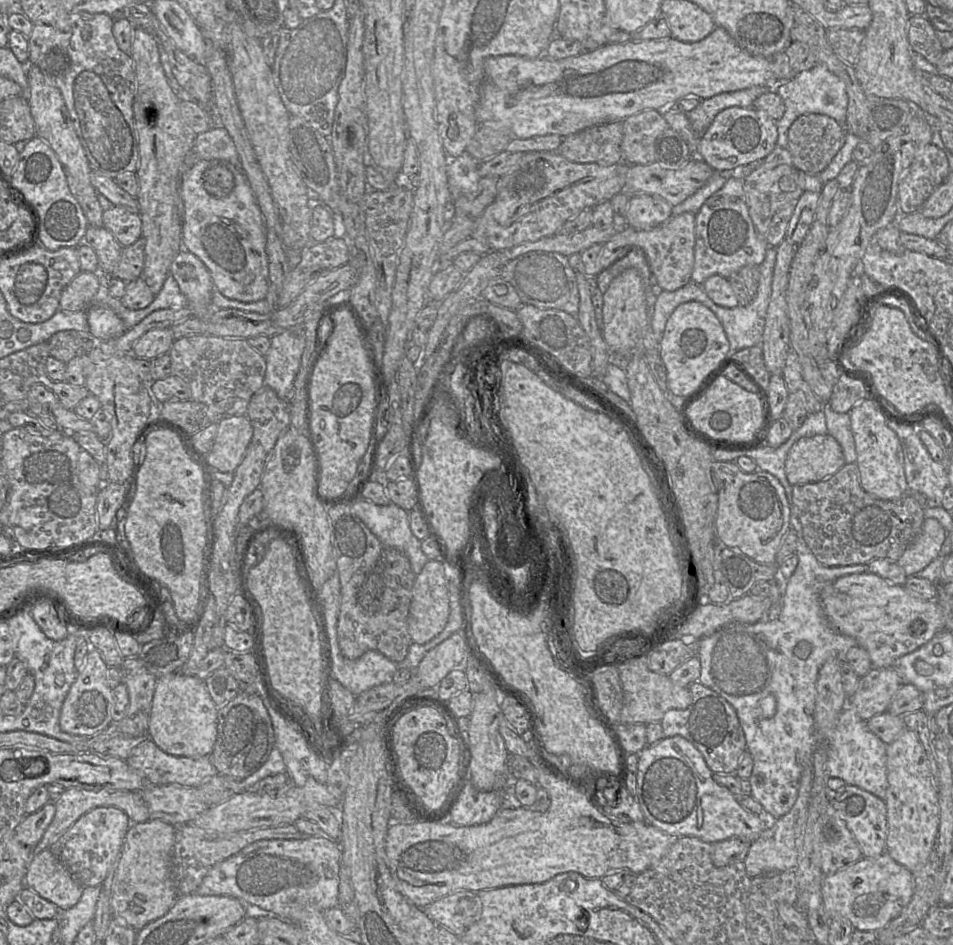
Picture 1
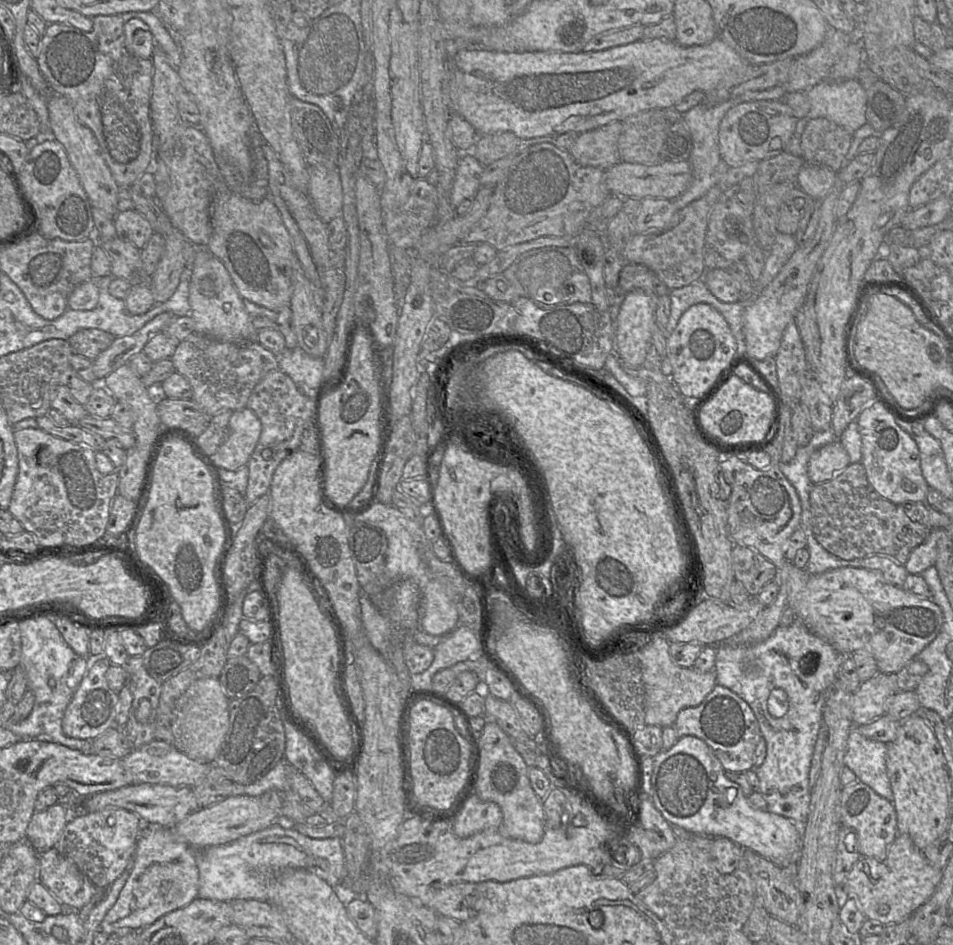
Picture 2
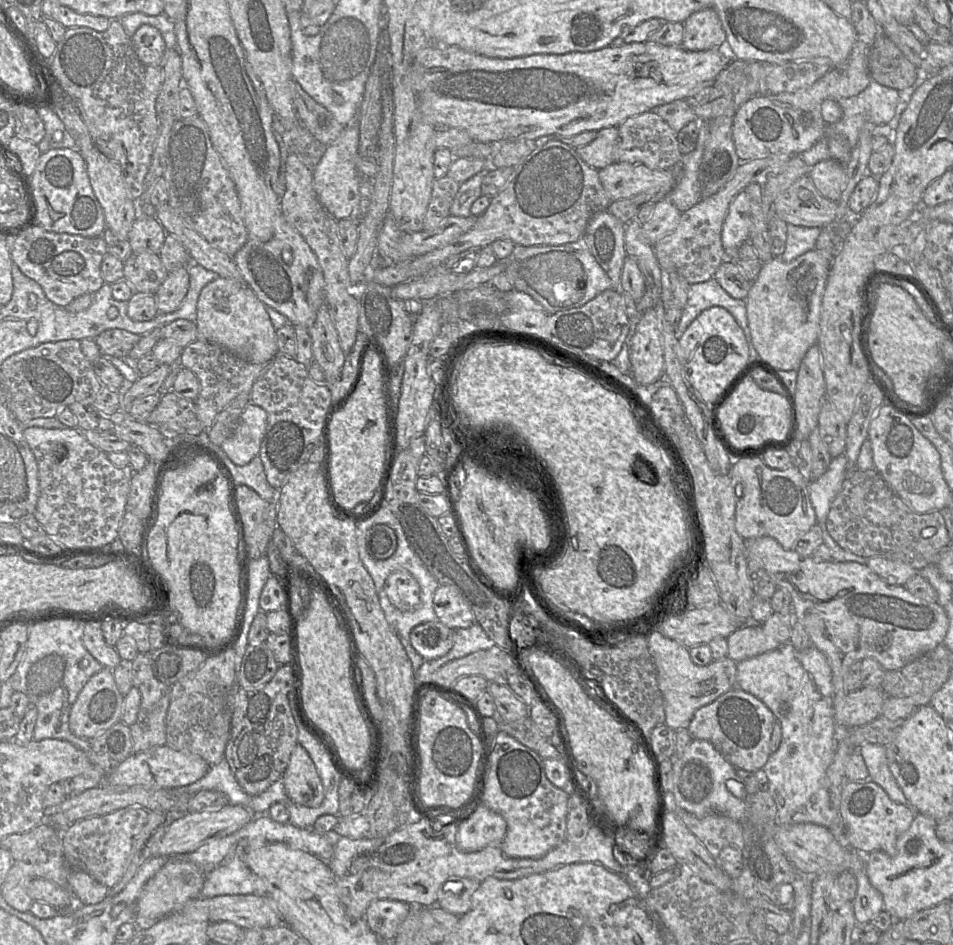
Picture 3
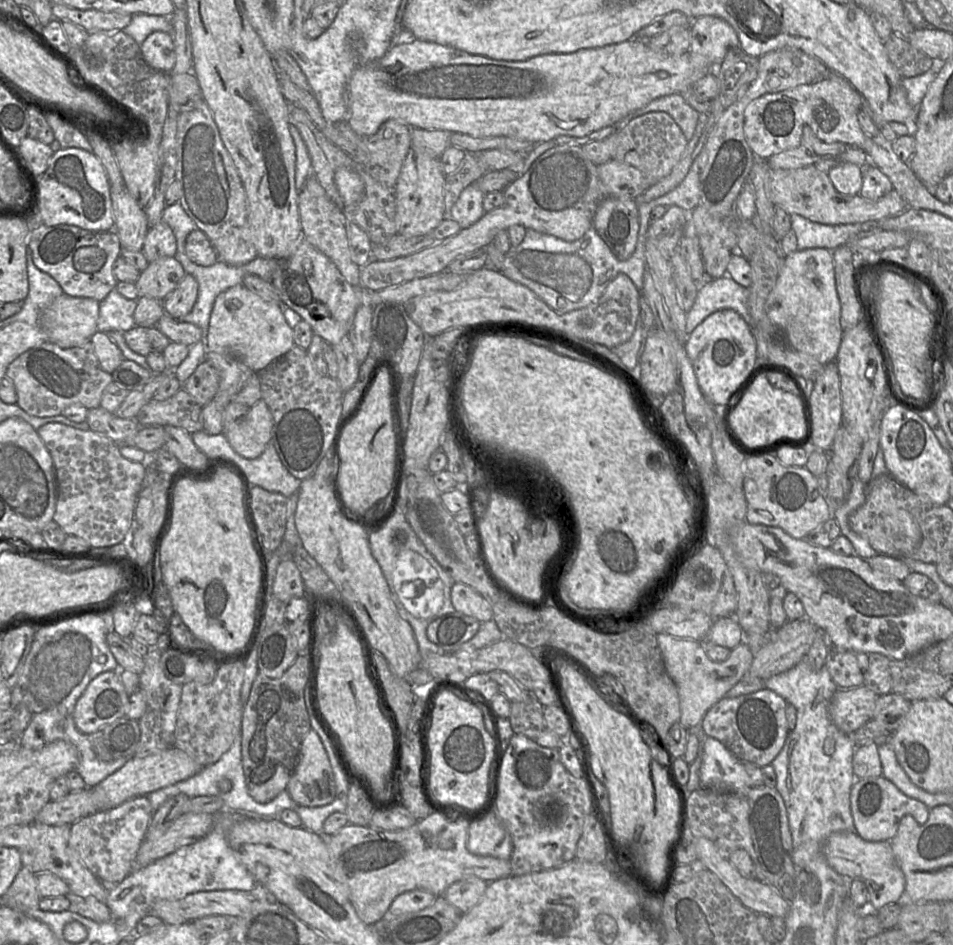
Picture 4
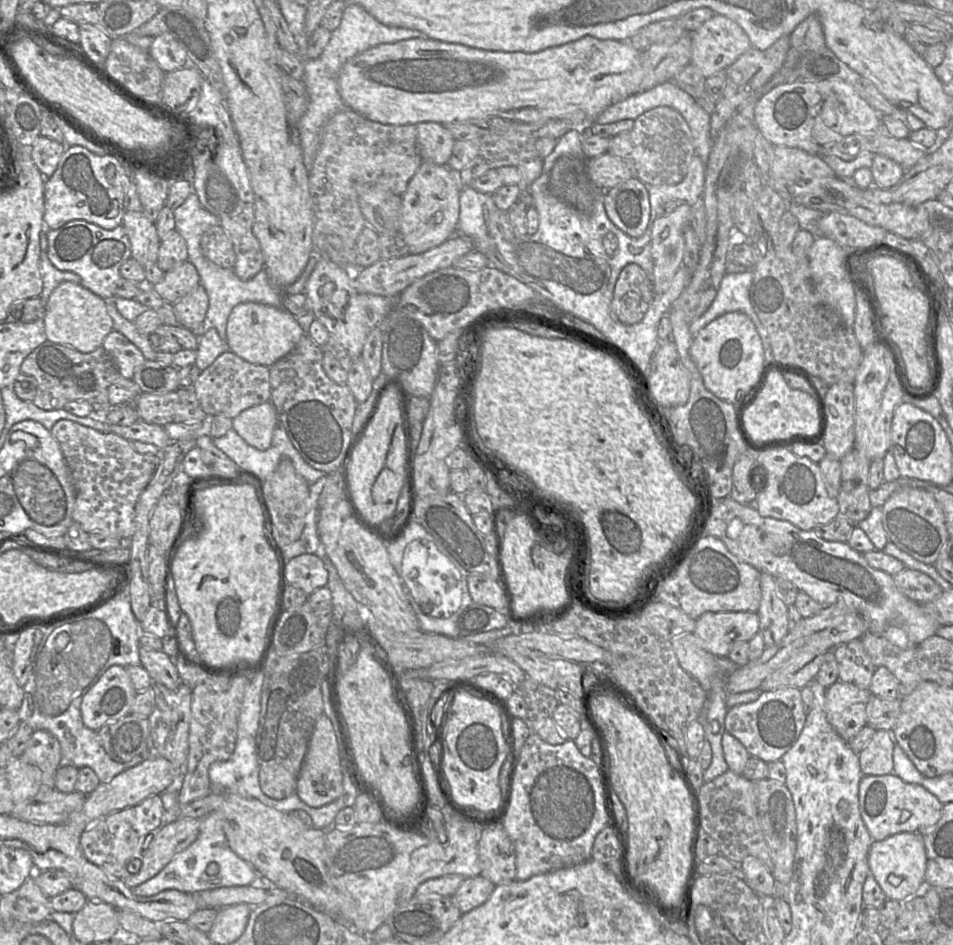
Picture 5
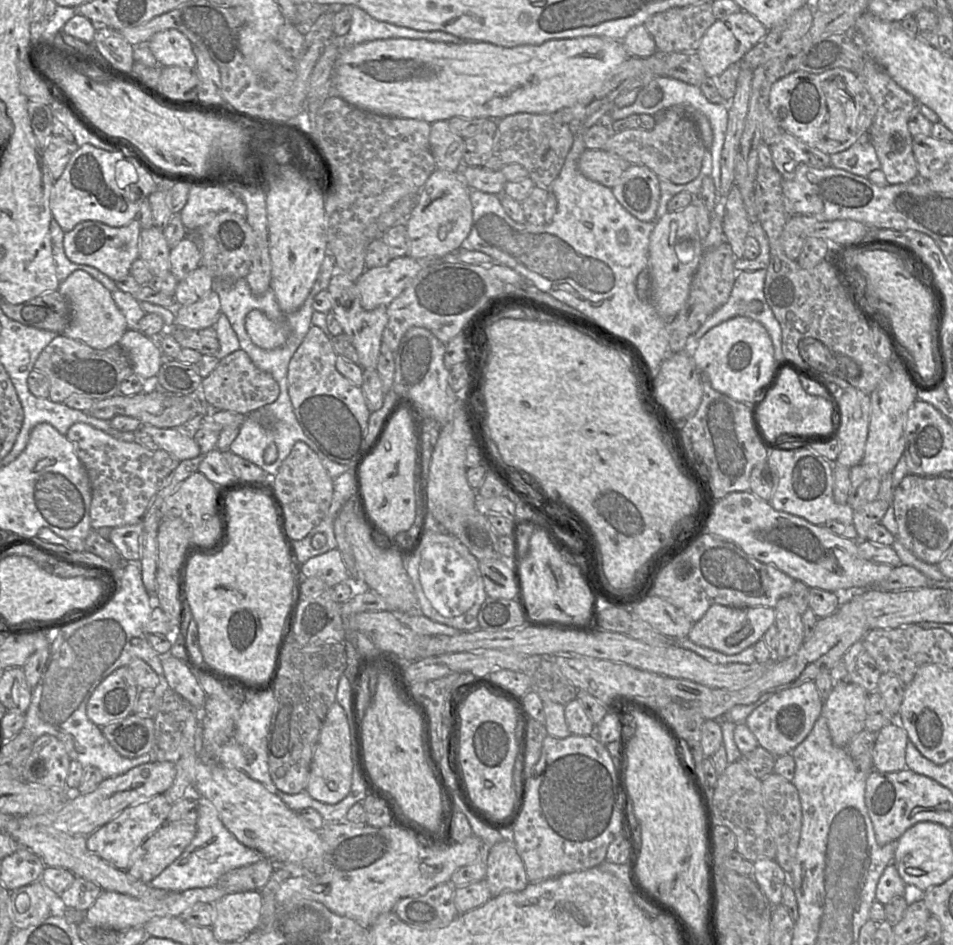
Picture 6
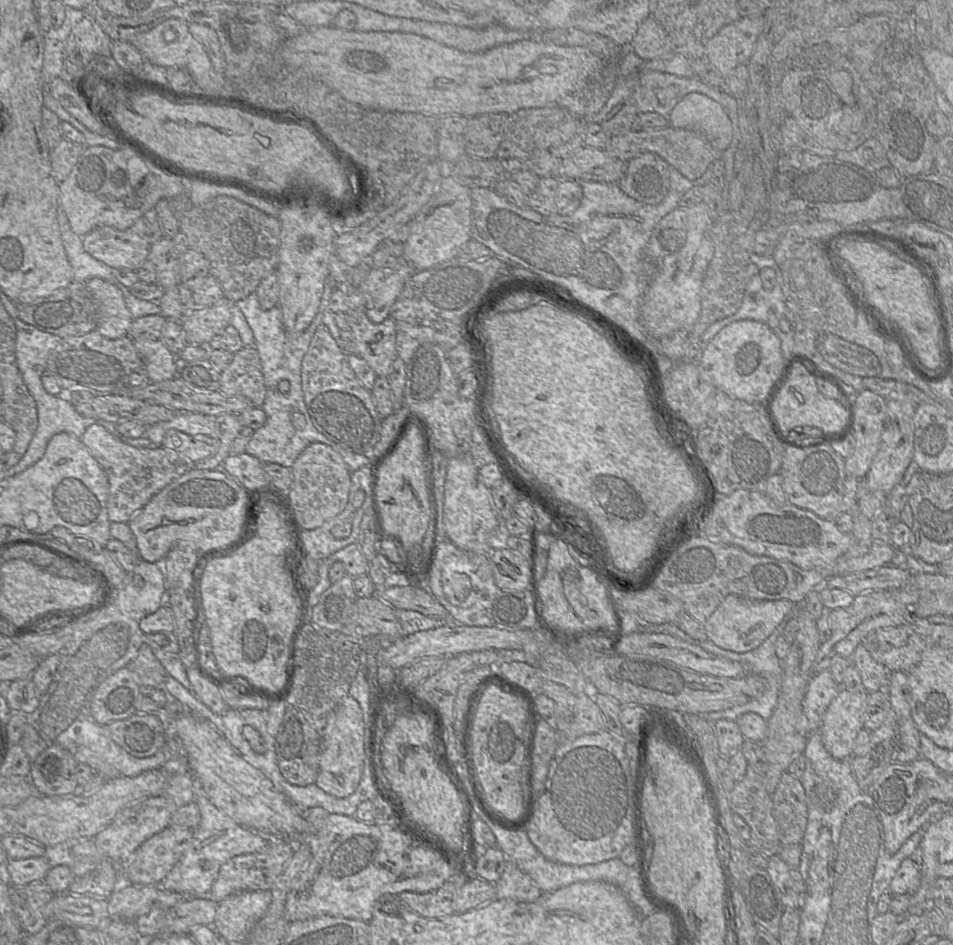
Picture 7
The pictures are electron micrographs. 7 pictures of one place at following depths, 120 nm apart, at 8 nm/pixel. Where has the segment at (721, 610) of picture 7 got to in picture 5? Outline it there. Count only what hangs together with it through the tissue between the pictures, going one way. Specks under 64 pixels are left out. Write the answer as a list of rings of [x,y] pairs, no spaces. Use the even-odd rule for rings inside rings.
[[[706,612],[696,620],[693,634],[699,645],[717,657],[728,657],[738,643],[749,642],[759,631],[757,612]]]

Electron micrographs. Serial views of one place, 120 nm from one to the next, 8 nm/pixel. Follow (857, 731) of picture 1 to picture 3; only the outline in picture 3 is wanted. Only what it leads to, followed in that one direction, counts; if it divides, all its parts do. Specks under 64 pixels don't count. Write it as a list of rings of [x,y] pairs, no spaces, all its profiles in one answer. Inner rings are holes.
[[[867,744],[857,748],[857,750],[865,761],[869,780],[881,786],[894,802],[910,806],[890,771],[886,747],[879,744]]]

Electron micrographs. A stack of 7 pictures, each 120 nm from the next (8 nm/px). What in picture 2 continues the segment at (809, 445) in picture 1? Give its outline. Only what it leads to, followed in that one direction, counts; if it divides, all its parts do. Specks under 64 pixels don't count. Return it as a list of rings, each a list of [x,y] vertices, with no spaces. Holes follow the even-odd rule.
[[[839,441],[814,452],[807,465],[807,474],[813,485],[828,482],[850,464],[849,456]]]

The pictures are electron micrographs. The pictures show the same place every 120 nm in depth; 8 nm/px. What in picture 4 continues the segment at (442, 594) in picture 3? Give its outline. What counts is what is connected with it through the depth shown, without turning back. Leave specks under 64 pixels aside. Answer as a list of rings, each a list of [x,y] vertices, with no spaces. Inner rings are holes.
[[[454,583],[450,592],[453,608],[481,623],[492,620],[491,604],[475,589],[463,583]]]

